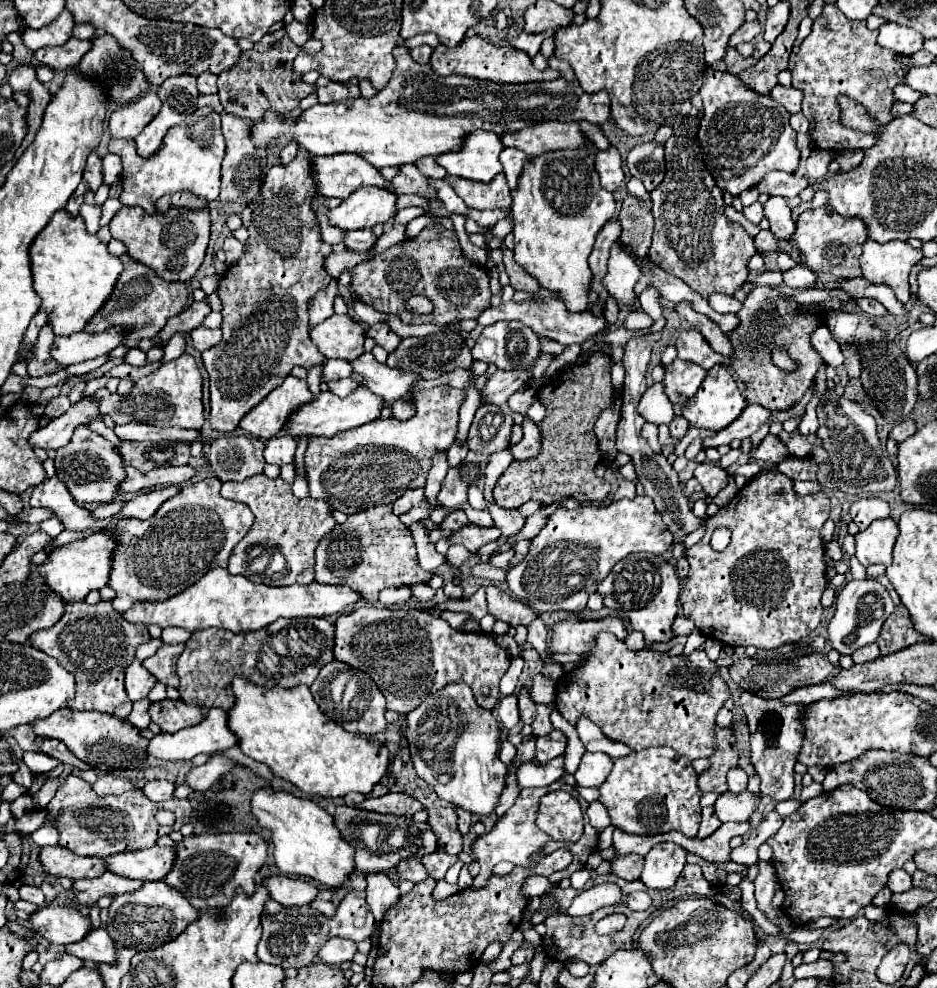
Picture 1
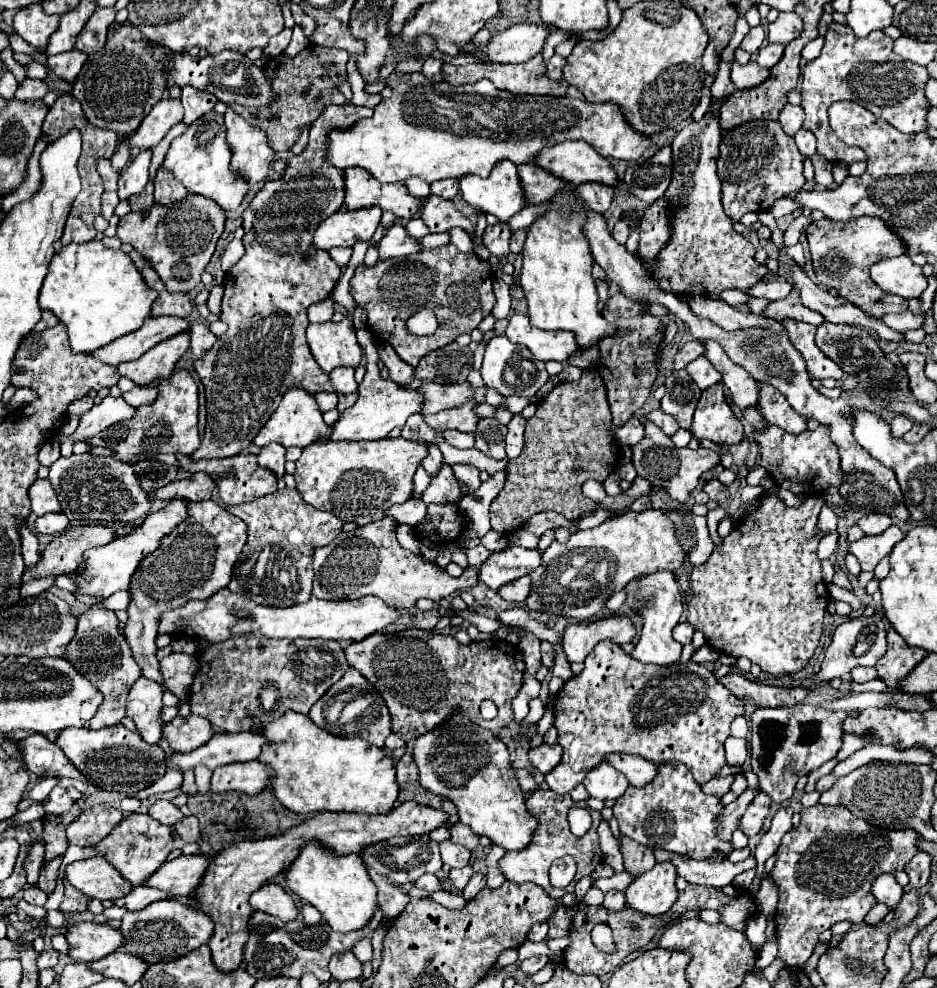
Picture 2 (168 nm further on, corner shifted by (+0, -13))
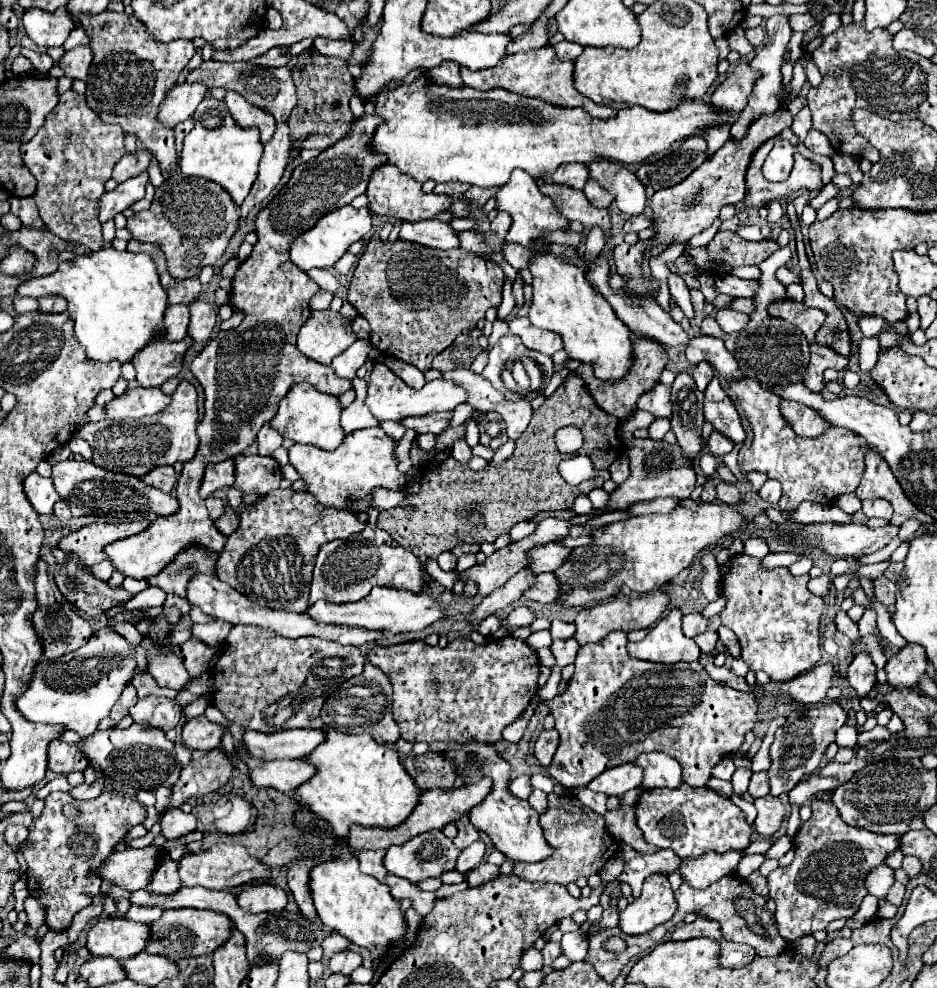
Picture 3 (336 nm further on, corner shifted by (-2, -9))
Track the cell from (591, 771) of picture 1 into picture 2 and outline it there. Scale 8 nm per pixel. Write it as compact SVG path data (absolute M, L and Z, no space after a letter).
M600 762L594 770L590 770L582 784L588 790L588 794L598 800L616 800L628 788L626 776L614 770L608 762Z

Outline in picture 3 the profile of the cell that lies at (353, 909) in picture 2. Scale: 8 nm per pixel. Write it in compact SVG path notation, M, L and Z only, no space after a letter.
M354 856L316 866L310 872L310 888L322 924L348 938L352 944L370 950L374 964L386 954L388 946L396 940L402 940L408 930L406 918L400 912L400 902L392 898L388 886L380 884L368 874L362 874Z

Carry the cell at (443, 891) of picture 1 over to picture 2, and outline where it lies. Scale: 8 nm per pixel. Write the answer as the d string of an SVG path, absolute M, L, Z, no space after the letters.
M434 892L430 898L432 898L434 902L438 902L438 904L442 904L442 906L450 908L450 910L460 910L460 908L464 908L464 904L466 904L466 900L464 900L462 896L450 894L450 892Z

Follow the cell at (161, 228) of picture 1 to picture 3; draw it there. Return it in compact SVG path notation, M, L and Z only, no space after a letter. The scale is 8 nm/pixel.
M176 172L156 188L154 202L148 210L128 218L126 228L138 242L152 242L162 248L172 278L196 278L204 266L214 264L224 254L238 230L238 206L220 184L206 178L184 178Z

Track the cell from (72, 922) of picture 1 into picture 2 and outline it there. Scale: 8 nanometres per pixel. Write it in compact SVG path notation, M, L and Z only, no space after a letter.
M80 922L66 930L68 940L68 956L74 962L92 962L98 958L108 956L122 944L122 932L114 930L106 924L94 922Z

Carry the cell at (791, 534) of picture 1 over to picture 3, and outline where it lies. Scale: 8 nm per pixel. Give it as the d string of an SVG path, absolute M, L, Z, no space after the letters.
M746 554L730 558L730 572L722 580L722 592L728 598L728 604L720 614L722 624L736 632L740 646L742 646L742 660L750 666L750 670L754 670L754 672L764 670L774 682L792 680L792 678L804 674L806 670L810 670L812 666L816 666L820 660L818 622L820 622L820 616L826 606L824 606L822 598L814 596L806 588L808 580L810 580L808 574L792 576L788 572L788 568L764 570L760 560L746 556Z

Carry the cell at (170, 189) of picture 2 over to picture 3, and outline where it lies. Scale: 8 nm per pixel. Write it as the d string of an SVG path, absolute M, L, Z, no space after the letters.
M104 10L100 14L82 14L80 26L90 36L94 60L86 80L86 102L106 122L118 124L126 134L134 134L160 162L164 176L176 170L174 130L158 120L158 108L166 92L176 84L182 68L196 54L190 40L160 42L144 30L136 16Z

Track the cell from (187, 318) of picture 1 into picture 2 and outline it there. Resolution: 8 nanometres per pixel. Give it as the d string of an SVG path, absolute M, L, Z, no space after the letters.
M188 330L182 334L176 334L174 338L168 338L166 342L160 342L158 346L150 348L144 356L132 362L118 364L118 372L136 384L148 384L156 378L168 378L174 370L174 364L182 358L182 354L190 346L190 334Z

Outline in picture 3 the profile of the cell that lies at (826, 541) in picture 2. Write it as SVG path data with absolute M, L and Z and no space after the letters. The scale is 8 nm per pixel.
M802 556L802 558L798 558L794 564L788 566L788 572L790 572L792 576L796 576L796 574L808 574L810 568L812 568L812 560L808 560L808 558Z

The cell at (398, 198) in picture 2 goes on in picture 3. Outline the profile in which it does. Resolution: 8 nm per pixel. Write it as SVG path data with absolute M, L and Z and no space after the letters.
M384 164L378 170L374 170L372 180L368 184L368 198L370 198L370 210L388 218L398 218L402 222L418 222L434 218L440 212L450 212L454 218L466 218L472 212L472 204L464 198L452 198L446 194L426 194L422 192L422 184L416 182L408 174L400 174L396 166Z

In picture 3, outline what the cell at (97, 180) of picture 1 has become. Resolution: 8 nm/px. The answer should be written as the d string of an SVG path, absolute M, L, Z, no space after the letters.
M138 148L136 152L122 156L122 160L114 166L112 178L116 182L124 182L128 178L134 178L134 176L146 172L148 166L150 166L150 162L152 162L152 154L148 154L146 148Z

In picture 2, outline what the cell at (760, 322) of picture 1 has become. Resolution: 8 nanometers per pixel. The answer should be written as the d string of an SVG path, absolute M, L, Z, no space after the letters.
M758 382L758 390L760 390L758 392L760 412L770 424L774 424L790 434L800 434L806 430L806 418L796 414L796 410L786 402L784 394L780 394L778 390L774 390L772 386L766 386L762 382Z

